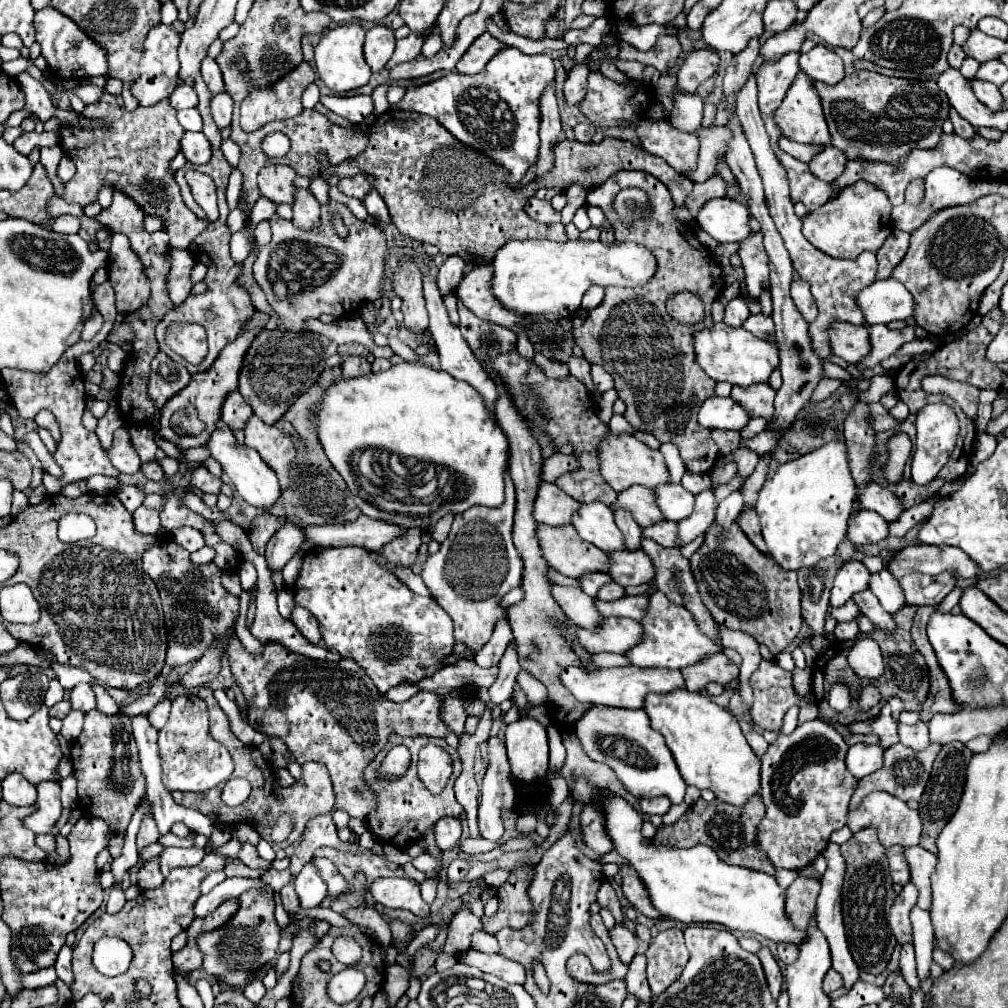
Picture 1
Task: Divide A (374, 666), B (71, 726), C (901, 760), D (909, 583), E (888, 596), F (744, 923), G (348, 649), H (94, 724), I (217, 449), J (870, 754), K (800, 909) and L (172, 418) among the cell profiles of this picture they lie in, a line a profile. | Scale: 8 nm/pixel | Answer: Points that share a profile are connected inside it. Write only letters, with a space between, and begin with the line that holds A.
A G
B
C
D
E
F
H
I
J
K
L

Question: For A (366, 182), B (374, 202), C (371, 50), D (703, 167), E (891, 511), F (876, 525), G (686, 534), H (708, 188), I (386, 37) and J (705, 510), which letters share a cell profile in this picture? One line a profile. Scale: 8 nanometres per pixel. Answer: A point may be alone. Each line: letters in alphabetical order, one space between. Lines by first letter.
A
B
C I
D
E
F
G J
H

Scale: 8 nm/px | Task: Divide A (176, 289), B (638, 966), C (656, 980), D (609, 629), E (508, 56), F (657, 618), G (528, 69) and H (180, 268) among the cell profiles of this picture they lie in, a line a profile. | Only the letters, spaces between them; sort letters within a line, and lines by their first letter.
A H
B
C
D
E G
F

